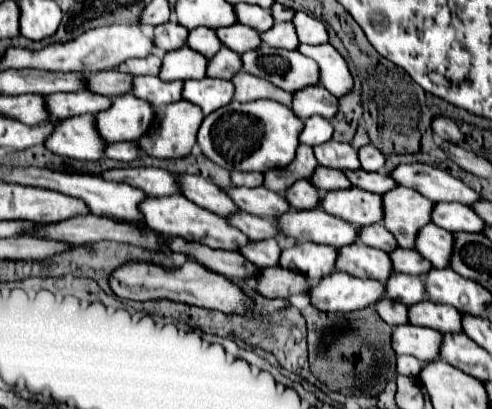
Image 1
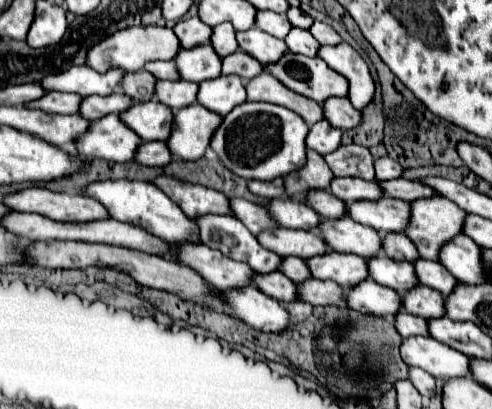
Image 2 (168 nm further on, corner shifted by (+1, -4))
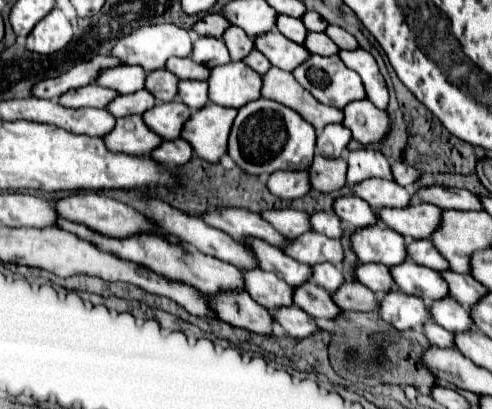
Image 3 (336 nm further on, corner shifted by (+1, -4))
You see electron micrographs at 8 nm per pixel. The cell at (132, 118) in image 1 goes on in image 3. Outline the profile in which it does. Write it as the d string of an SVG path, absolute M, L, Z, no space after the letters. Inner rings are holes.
M172 100L166 104L156 104L154 108L150 108L142 114L144 124L152 132L156 132L162 140L176 140L188 118L190 118L190 110L186 108L186 104L182 104L178 100Z

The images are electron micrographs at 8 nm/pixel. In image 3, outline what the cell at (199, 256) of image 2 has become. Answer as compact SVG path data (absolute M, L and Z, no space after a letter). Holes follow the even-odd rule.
M242 268L240 272L244 278L244 290L264 308L274 310L278 306L292 304L292 286L288 286L284 280L278 280L278 276L272 272L264 272L260 268Z

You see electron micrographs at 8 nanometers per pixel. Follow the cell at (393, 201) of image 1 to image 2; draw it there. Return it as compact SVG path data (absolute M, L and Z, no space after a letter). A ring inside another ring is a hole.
M422 198L412 202L412 220L406 234L416 244L420 258L440 260L440 250L454 236L462 234L466 212L446 198Z

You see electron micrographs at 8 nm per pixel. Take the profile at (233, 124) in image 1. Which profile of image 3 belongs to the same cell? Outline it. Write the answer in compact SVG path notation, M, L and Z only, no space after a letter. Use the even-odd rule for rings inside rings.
M258 98L238 110L228 138L228 154L246 174L268 176L276 170L308 170L314 158L314 126L274 100Z

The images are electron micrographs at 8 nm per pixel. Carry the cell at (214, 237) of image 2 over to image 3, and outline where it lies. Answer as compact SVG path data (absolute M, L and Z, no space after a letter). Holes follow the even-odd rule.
M248 238L244 246L252 252L258 266L266 272L274 272L280 280L284 280L290 286L304 284L310 276L310 266L296 262L292 256L284 254L280 248L270 248L264 240L252 240Z

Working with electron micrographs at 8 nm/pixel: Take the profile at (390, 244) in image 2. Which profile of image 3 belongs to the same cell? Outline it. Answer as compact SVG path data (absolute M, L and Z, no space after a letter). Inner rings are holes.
M412 240L408 246L408 258L418 262L420 266L432 268L432 270L448 270L446 260L436 252L436 248L430 244L430 240Z

